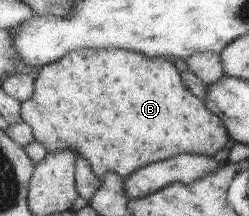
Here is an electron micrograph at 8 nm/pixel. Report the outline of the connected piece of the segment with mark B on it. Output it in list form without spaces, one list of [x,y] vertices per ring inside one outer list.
[[[115,48],[78,49],[40,68],[35,72],[33,96],[21,104],[20,116],[31,126],[34,141],[43,144],[47,153],[66,149],[81,152],[99,178],[109,172],[127,178],[147,164],[184,153],[210,157],[222,150],[231,137],[223,118],[213,114],[185,86],[170,57],[147,57]]]

